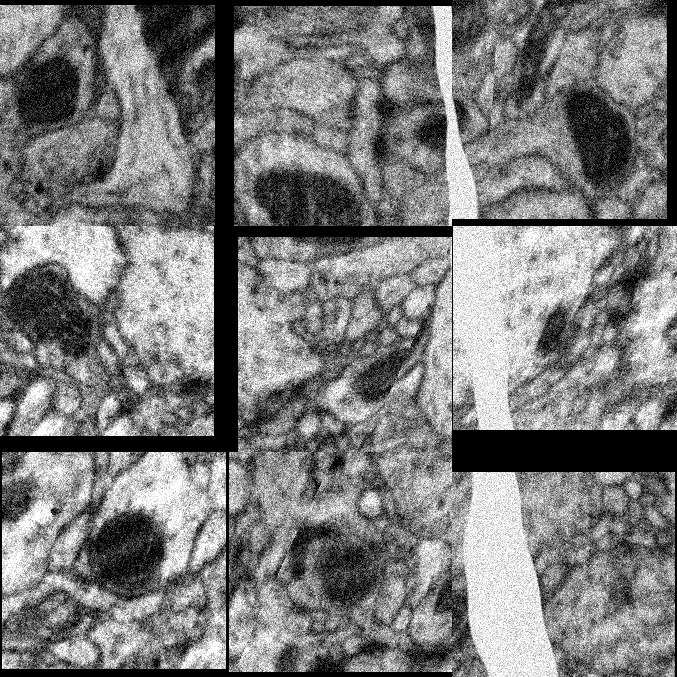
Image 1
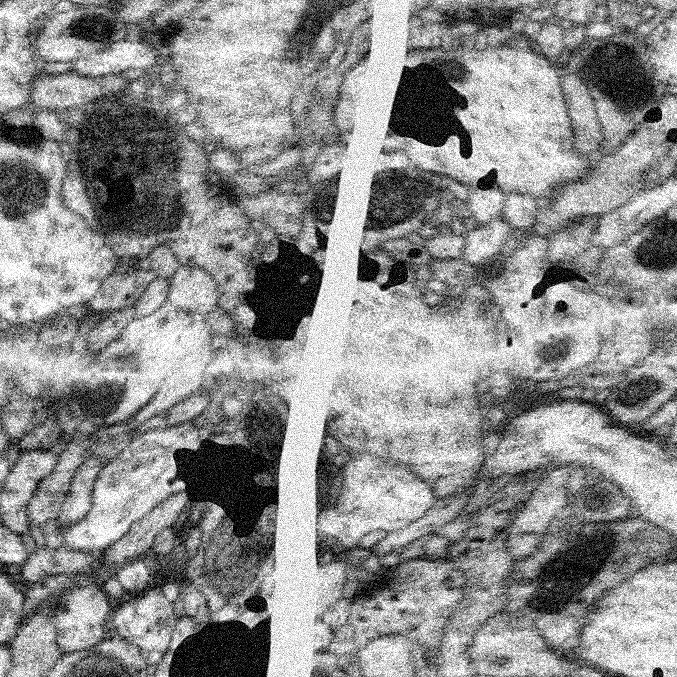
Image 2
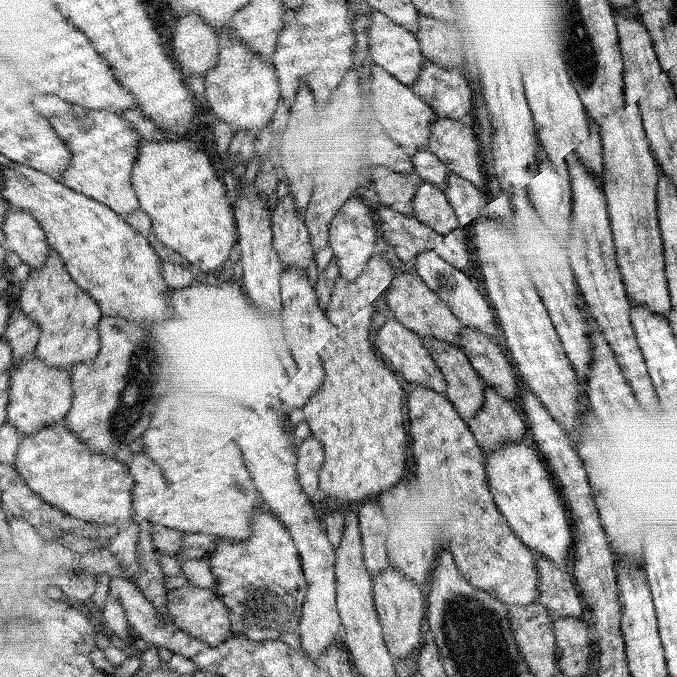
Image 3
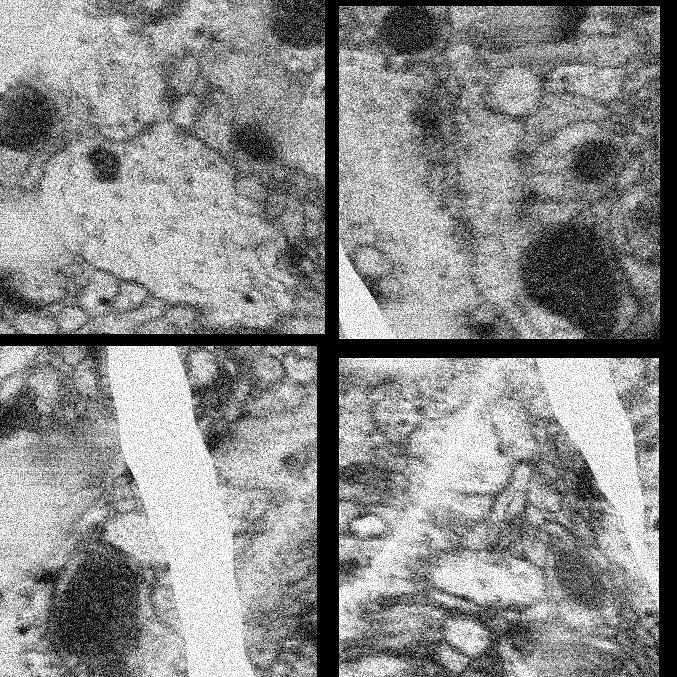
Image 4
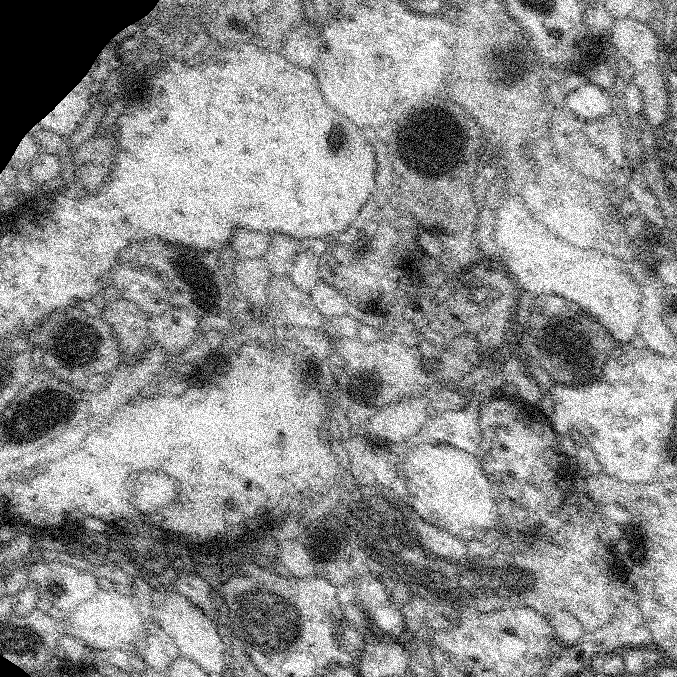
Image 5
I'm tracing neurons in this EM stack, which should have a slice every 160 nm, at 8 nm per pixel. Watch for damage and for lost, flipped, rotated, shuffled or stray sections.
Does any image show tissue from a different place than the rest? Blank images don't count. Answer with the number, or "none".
3

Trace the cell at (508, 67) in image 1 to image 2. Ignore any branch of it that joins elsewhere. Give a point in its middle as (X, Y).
(624, 222)

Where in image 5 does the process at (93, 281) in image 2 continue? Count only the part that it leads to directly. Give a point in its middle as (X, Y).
(645, 419)

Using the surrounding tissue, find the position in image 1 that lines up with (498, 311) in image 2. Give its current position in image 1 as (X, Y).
(309, 280)

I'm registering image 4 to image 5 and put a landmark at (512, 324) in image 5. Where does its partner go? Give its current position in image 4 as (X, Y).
(143, 608)

